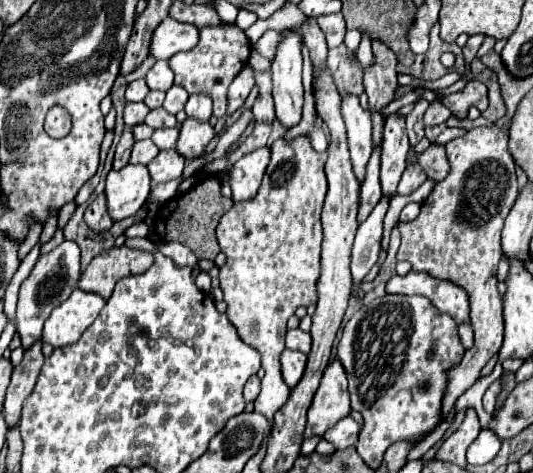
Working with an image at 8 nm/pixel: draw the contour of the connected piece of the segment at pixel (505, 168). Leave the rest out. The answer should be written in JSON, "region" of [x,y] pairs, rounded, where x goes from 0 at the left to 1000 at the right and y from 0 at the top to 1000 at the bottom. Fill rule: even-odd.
{"region":[[[932,264],[891,268],[869,290],[835,307],[846,366],[816,391],[794,425],[779,467],[749,471],[752,522],[749,552],[767,552],[775,573],[805,577],[816,590],[846,594],[880,628],[884,687],[891,696],[891,729],[872,746],[869,763],[842,784],[842,818],[831,844],[831,882],[846,869],[861,835],[869,835],[902,793],[910,767],[936,746],[944,725],[944,636],[932,615],[932,556],[940,539],[940,484],[951,450],[970,421],[966,345],[951,315],[955,277]]]}

